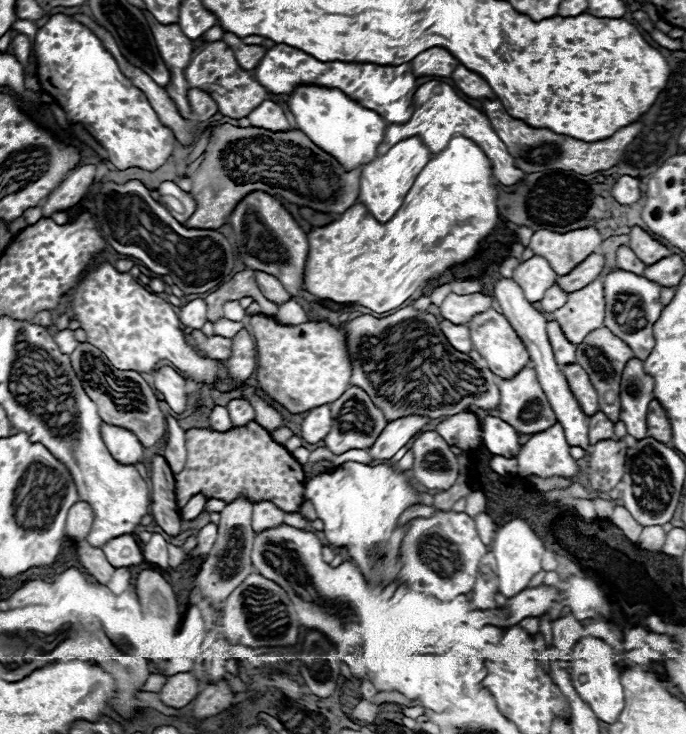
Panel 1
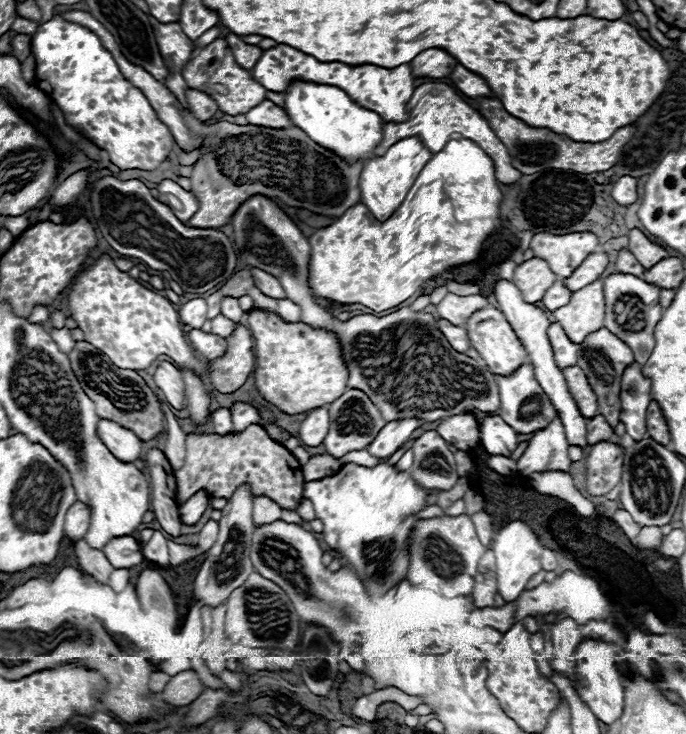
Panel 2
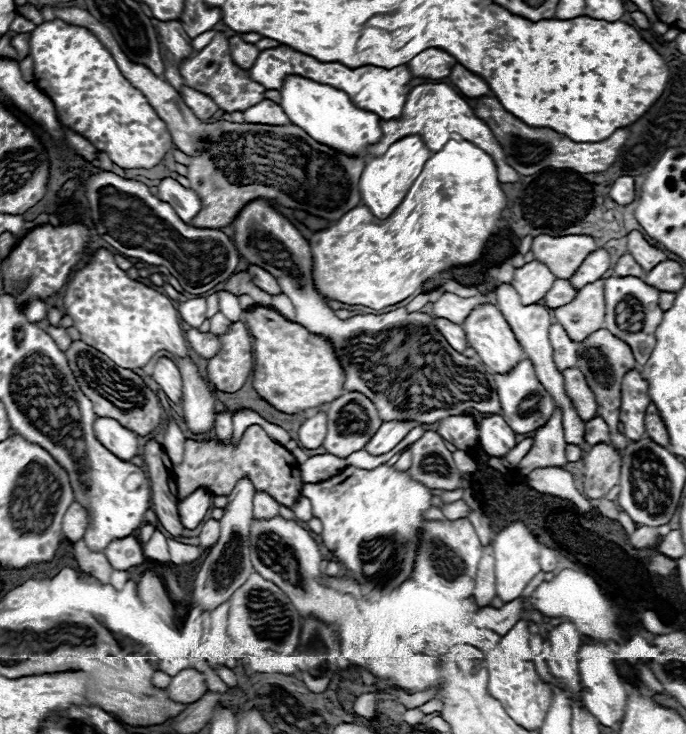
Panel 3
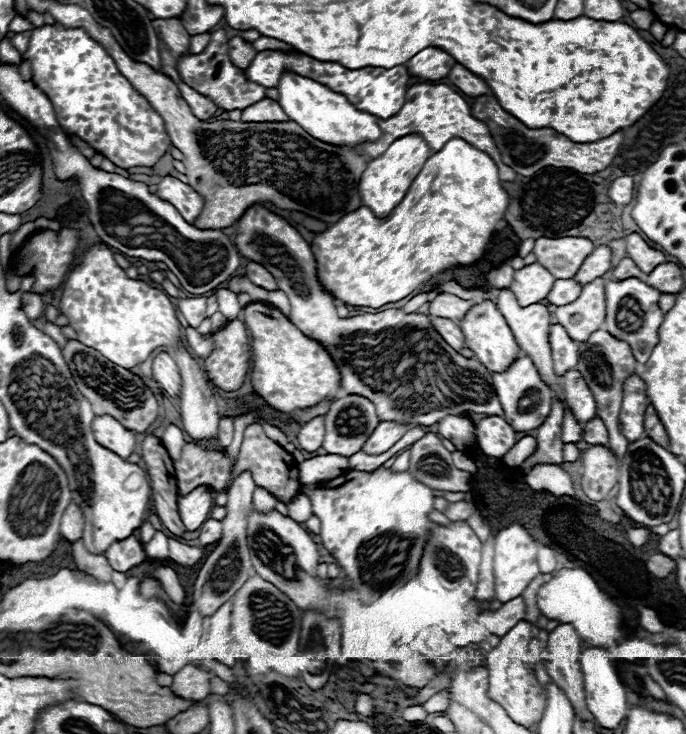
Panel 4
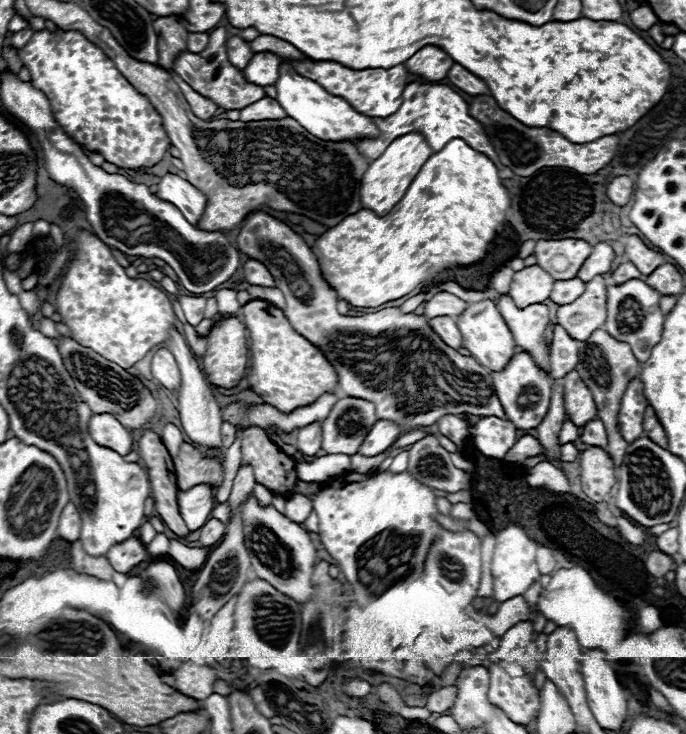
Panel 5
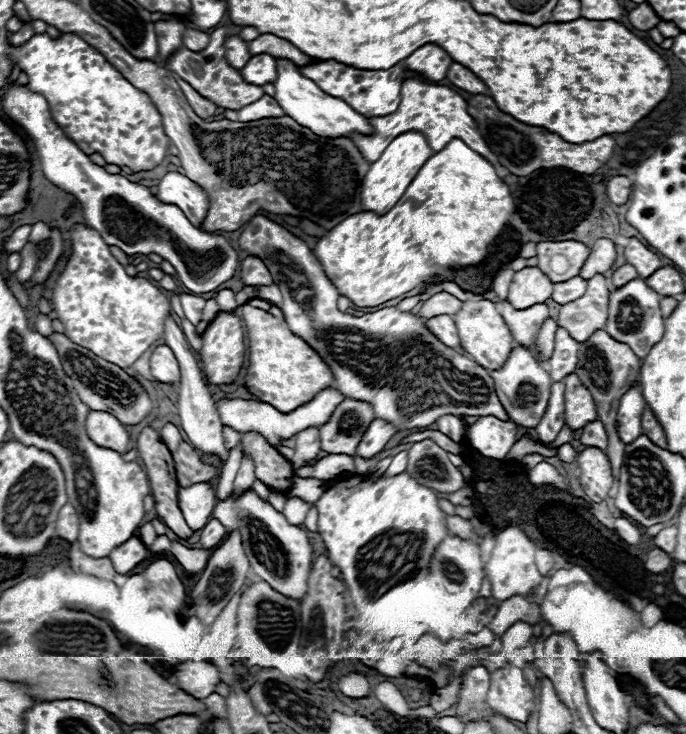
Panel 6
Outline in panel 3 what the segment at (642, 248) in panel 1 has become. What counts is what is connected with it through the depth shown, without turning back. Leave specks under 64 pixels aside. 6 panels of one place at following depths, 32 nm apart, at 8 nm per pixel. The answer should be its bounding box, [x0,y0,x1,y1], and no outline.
[628,230,666,270]

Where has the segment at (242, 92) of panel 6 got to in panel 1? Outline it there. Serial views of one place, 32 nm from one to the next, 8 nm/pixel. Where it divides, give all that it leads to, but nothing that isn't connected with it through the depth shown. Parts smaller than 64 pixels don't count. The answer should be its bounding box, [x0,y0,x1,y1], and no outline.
[186,40,266,118]

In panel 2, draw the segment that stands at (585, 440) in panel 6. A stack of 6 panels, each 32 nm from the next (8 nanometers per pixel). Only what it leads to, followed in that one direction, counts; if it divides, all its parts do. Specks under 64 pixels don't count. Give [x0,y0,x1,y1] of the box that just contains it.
[586,414,614,444]

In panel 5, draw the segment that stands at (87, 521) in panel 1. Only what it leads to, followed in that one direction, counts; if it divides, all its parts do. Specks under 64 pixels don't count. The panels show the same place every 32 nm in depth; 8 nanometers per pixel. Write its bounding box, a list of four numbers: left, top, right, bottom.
[58,504,82,542]

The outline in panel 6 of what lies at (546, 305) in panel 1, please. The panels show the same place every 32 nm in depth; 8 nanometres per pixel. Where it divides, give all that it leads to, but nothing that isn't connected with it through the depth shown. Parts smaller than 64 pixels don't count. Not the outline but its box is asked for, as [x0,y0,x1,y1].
[550,276,586,304]

